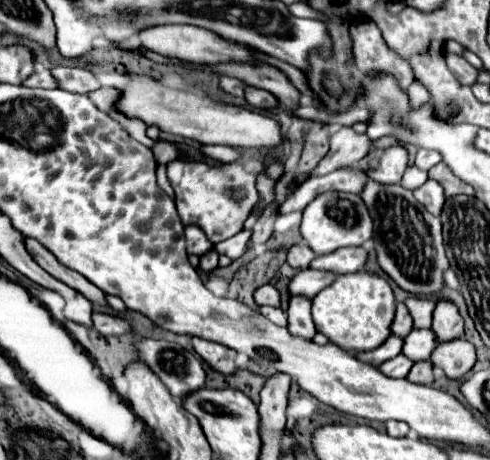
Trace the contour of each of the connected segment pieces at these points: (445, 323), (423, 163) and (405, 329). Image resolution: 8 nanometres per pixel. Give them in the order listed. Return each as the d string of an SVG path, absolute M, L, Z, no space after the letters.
M440 300L436 310L434 310L434 322L432 330L438 336L438 342L448 342L464 336L464 320L456 308L454 302L450 300Z
M420 148L420 150L416 152L416 166L418 166L420 170L430 170L430 168L436 166L440 160L442 160L442 156L440 156L436 150L424 150L424 148Z
M398 302L398 308L396 308L396 318L392 322L392 334L398 334L402 338L406 338L412 330L412 316L406 308L406 304Z

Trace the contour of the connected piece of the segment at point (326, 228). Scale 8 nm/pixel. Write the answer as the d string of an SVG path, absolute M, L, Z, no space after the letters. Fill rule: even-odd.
M324 192L316 196L302 212L300 234L304 242L316 256L330 254L344 246L362 246L368 238L372 238L372 218L368 214L366 204L356 194L342 192Z

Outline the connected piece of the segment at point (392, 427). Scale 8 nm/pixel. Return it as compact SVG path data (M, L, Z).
M386 422L386 432L390 434L390 436L396 436L396 438L402 438L402 436L406 436L408 434L408 424L404 424L404 422Z

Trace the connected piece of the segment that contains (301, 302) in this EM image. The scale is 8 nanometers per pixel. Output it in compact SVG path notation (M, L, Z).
M294 296L288 308L288 330L294 336L306 338L306 340L312 340L316 334L316 328L310 316L310 306L312 306L310 296Z

